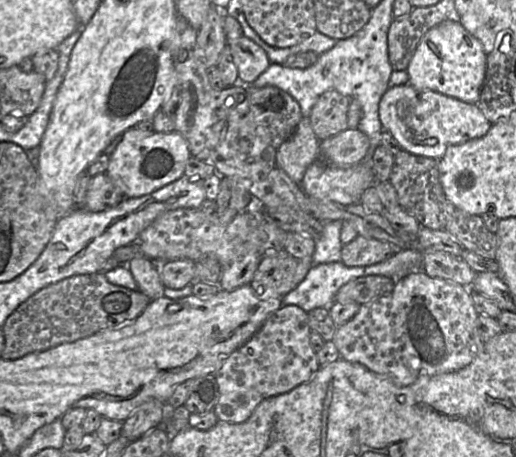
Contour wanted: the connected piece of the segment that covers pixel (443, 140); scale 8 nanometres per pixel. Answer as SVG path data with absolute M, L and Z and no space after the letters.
M408 83L388 88L379 102L378 112L382 126L392 134L403 150L433 159L441 159L448 146L483 137L492 126L477 104L469 104L434 91L418 90Z

